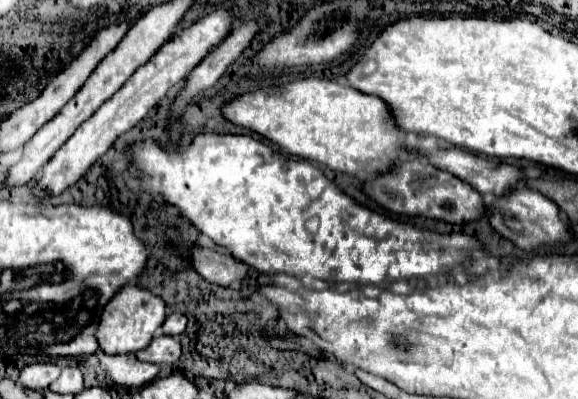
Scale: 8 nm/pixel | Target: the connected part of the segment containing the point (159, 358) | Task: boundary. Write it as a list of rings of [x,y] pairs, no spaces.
[[[157,334],[147,348],[137,352],[137,360],[151,364],[177,364],[181,358],[181,344],[173,336]]]

